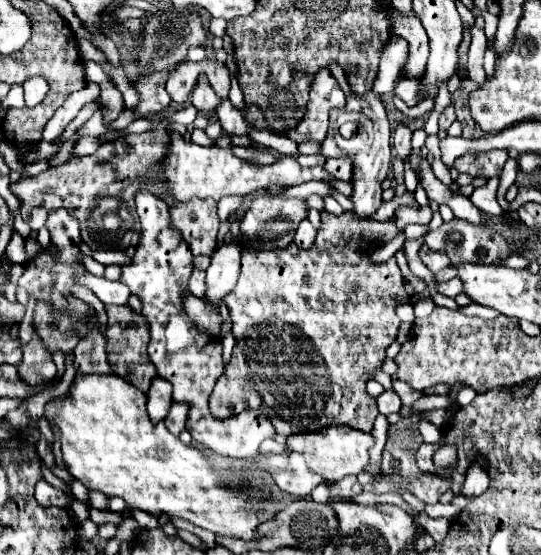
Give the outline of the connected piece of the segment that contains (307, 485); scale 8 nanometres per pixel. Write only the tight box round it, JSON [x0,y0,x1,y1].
[272,454,324,498]

